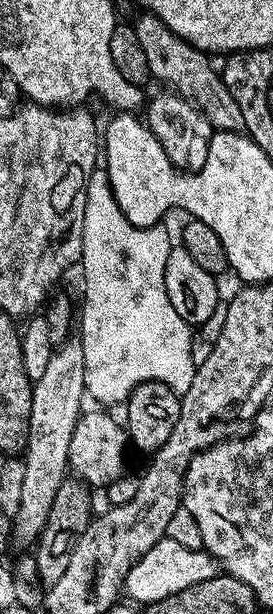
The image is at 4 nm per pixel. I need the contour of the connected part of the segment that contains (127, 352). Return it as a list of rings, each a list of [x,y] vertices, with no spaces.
[[[95,168],[86,185],[84,204],[83,246],[80,268],[86,281],[86,295],[80,302],[80,337],[84,348],[84,384],[95,403],[110,408],[113,402],[125,403],[130,393],[145,382],[163,382],[179,396],[188,392],[196,367],[192,362],[192,328],[180,320],[164,288],[164,268],[168,264],[172,239],[159,224],[140,228],[120,212],[105,169]]]

